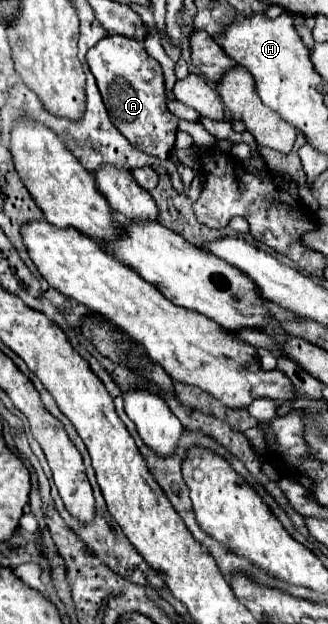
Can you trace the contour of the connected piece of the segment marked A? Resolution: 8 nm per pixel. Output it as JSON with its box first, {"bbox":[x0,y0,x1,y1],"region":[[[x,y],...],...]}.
{"bbox":[86,35,178,159],"region":[[[112,35],[98,41],[86,55],[88,67],[96,77],[96,85],[118,131],[142,153],[166,159],[174,147],[178,133],[178,117],[168,111],[162,67],[152,59],[140,41]]]}

